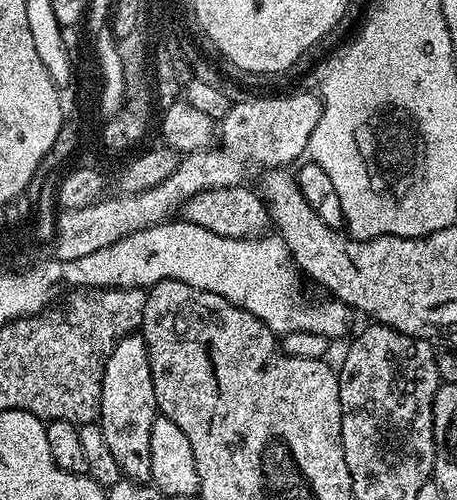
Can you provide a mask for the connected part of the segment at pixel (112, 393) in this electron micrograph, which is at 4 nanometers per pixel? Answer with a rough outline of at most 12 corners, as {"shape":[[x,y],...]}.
{"shape":[[142,336],[103,368],[97,423],[120,474],[150,482],[157,410]]}

